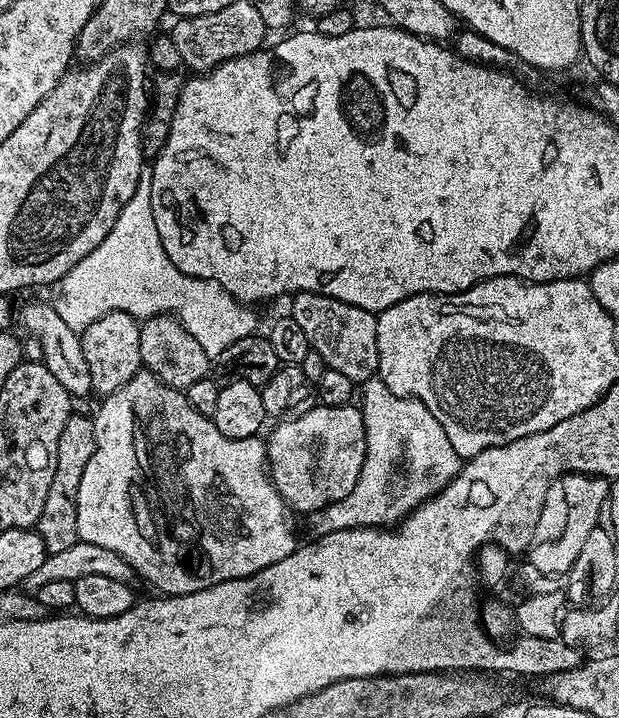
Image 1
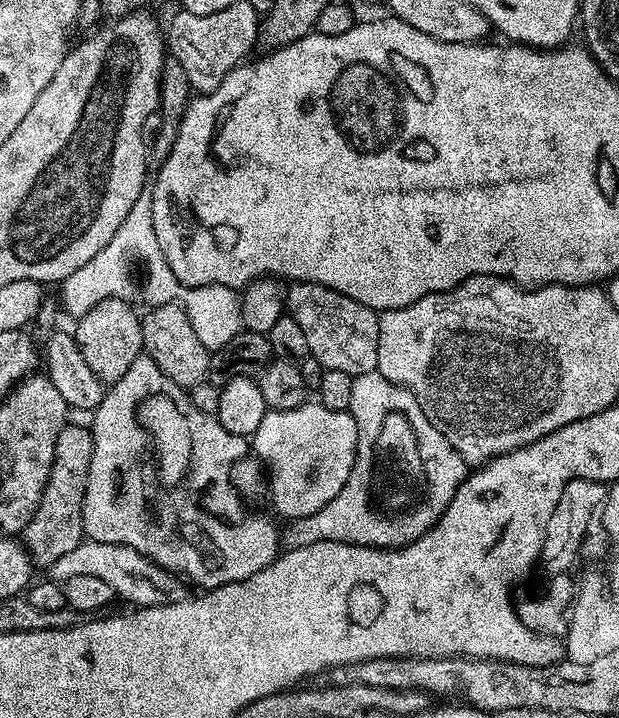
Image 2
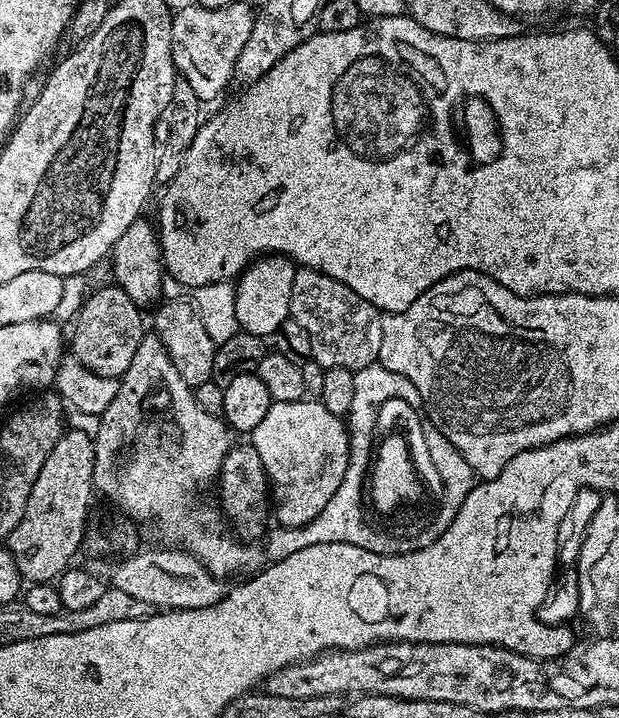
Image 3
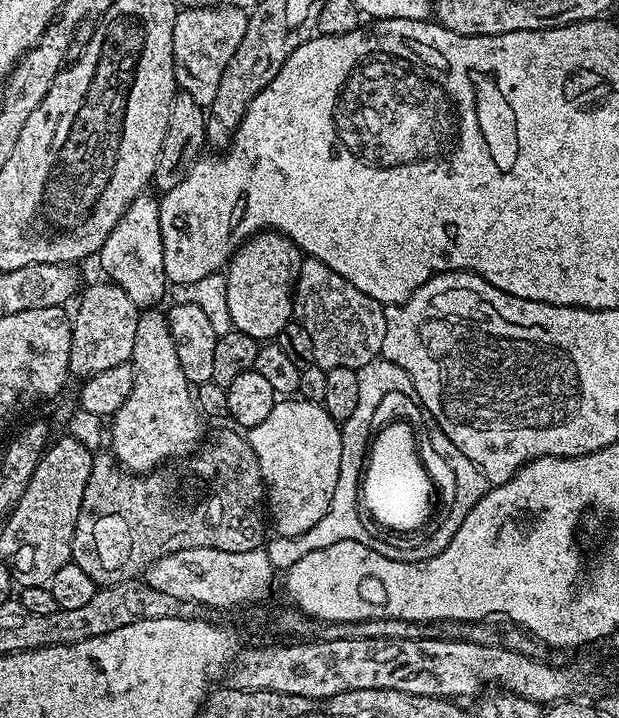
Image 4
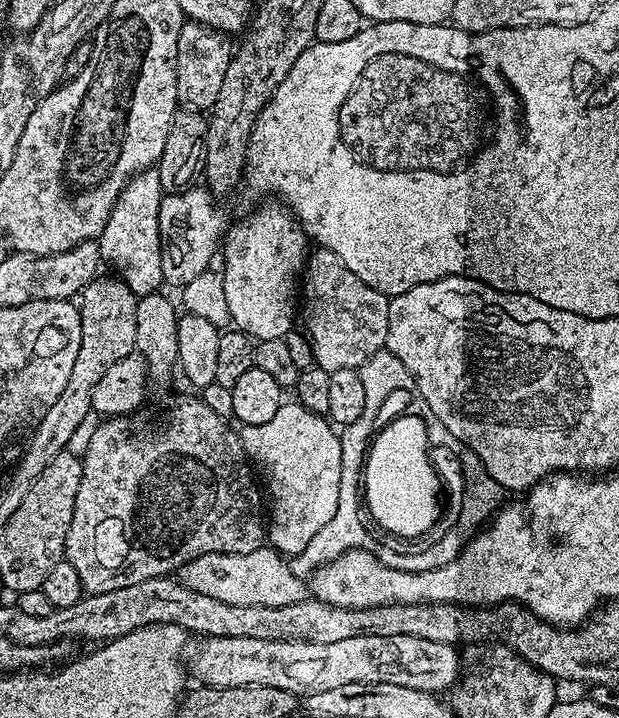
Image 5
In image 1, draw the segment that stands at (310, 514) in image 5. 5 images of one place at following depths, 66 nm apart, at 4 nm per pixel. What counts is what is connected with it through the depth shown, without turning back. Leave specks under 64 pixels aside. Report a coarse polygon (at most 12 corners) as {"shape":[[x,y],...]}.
{"shape":[[312,406],[266,436],[266,468],[293,513],[354,490],[359,407]]}

